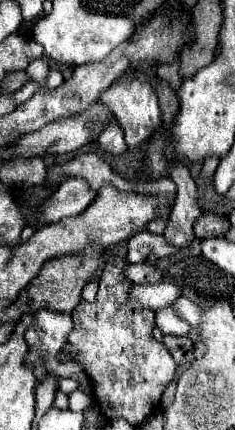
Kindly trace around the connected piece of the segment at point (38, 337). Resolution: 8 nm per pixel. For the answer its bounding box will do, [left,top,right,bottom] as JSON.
[25,310,82,379]

